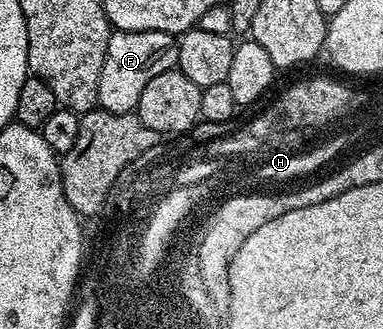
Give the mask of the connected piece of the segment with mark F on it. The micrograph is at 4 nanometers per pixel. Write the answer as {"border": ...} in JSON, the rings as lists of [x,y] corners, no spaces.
{"border":[[[113,30],[107,44],[107,56],[103,60],[103,72],[99,72],[99,96],[97,106],[112,114],[134,113],[139,104],[139,96],[143,96],[143,88],[151,81],[151,76],[167,69],[168,60],[175,50],[174,35],[167,32],[131,32],[130,30]]]}

